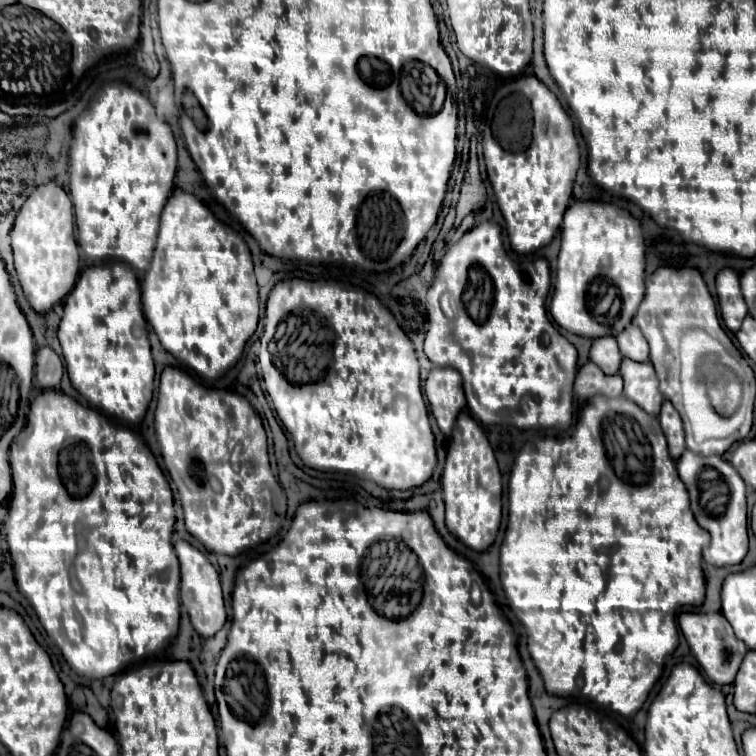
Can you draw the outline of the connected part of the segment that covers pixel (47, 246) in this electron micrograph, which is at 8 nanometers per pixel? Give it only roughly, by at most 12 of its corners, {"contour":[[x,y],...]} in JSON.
{"contour":[[57,182],[17,212],[15,270],[35,312],[79,274],[73,204]]}

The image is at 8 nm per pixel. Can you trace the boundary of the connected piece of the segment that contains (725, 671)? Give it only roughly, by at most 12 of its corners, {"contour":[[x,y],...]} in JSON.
{"contour":[[683,612],[679,626],[715,684],[731,684],[747,646],[723,612]]}

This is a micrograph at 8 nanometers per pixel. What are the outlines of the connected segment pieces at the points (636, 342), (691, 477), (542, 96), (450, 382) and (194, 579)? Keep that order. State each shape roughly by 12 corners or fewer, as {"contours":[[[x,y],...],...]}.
{"contours":[[[635,324],[619,332],[625,358],[649,360],[647,340]],[[723,456],[677,460],[699,526],[703,560],[747,554],[747,486]],[[535,76],[483,132],[515,252],[547,246],[579,168],[573,122]],[[431,368],[425,396],[443,434],[465,406],[461,374]],[[187,540],[181,606],[193,628],[213,636],[227,620],[219,572]]]}

